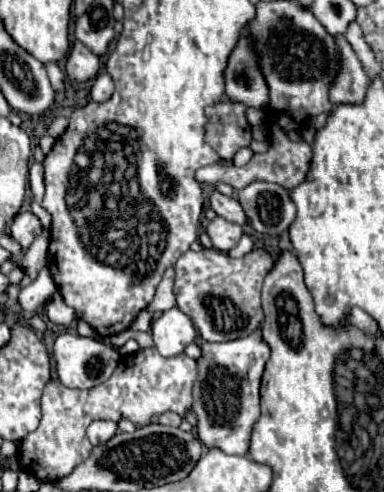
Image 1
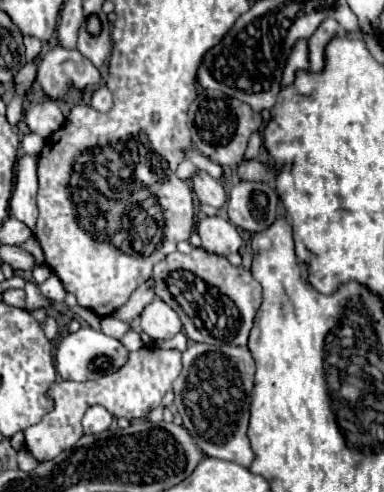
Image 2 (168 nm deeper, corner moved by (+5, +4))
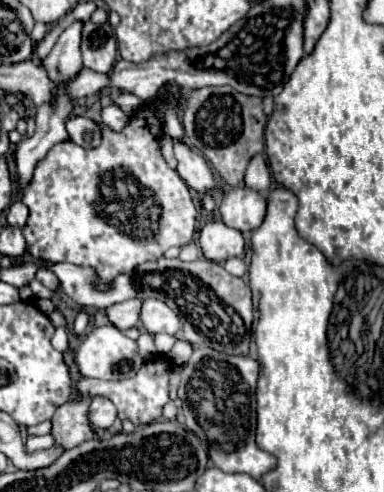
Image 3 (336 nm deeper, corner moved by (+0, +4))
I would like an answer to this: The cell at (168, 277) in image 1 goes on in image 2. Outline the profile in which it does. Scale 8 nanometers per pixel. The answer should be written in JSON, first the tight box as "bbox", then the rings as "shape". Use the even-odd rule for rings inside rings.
{"bbox":[111,282,155,322],"shape":[[[143,282],[143,284],[129,296],[129,300],[127,300],[123,306],[119,306],[111,316],[117,318],[117,320],[123,320],[123,322],[131,322],[133,318],[137,318],[137,316],[143,312],[143,308],[145,308],[153,298],[155,298],[153,286],[149,286],[149,282]]]}

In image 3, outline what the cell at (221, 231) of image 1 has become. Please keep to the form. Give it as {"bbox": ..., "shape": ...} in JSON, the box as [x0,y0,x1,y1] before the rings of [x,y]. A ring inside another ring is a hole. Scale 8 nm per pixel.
{"bbox":[198,220,244,262],"shape":[[[222,220],[208,222],[198,236],[198,244],[208,260],[226,262],[232,256],[244,258],[244,236],[240,230],[226,226]]]}

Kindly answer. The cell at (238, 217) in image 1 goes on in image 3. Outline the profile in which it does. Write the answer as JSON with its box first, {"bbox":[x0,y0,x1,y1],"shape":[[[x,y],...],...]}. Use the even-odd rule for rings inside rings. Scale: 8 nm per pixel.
{"bbox":[174,144,216,194],"shape":[[[174,144],[174,154],[178,158],[178,174],[190,188],[194,188],[200,194],[216,192],[216,180],[204,156],[200,156],[184,144]]]}

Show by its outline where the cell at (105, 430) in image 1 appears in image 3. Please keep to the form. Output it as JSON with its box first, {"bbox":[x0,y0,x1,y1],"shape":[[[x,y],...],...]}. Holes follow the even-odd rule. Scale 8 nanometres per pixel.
{"bbox":[88,398,116,430],"shape":[[[94,398],[88,410],[88,420],[96,430],[106,430],[116,420],[116,408],[108,398]]]}

